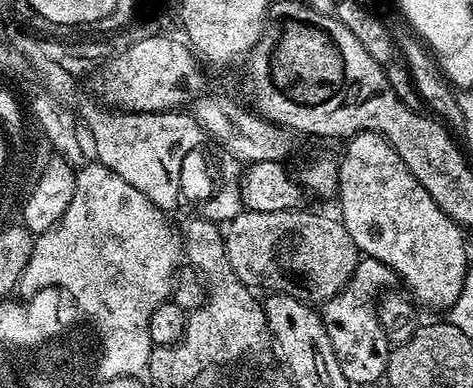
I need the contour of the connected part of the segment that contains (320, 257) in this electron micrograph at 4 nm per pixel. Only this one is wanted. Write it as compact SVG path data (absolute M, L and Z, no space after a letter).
M298 208L248 212L243 210L235 220L225 225L226 257L236 278L251 290L268 288L271 293L294 296L305 302L325 302L335 296L350 281L358 267L360 253L352 242L341 219L321 216L318 212L302 212Z

